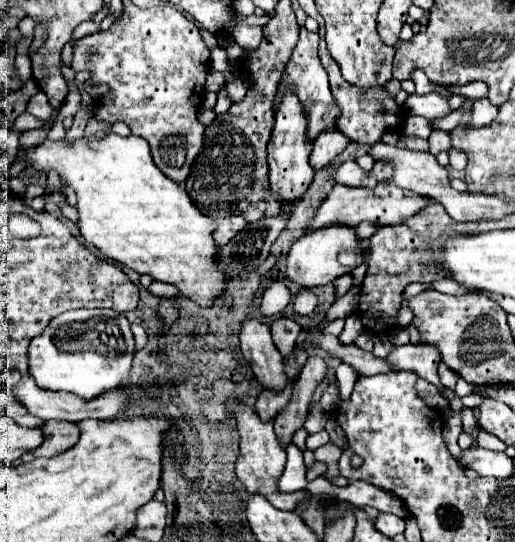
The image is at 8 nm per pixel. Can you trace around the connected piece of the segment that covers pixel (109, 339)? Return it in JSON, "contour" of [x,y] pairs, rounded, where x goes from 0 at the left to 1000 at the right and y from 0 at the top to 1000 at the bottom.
{"contour":[[[148,570],[128,574],[105,585],[93,603],[58,629],[54,640],[54,685],[58,696],[74,707],[74,714],[93,721],[136,721],[163,736],[190,732],[214,718],[225,718],[252,696],[260,659],[260,622],[252,611],[252,596],[241,581],[221,581],[210,570]]]}

